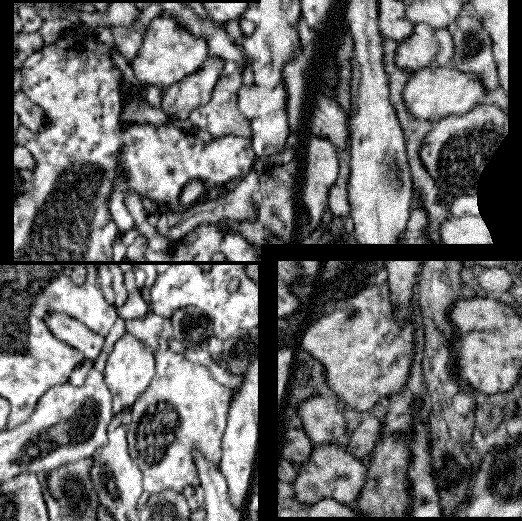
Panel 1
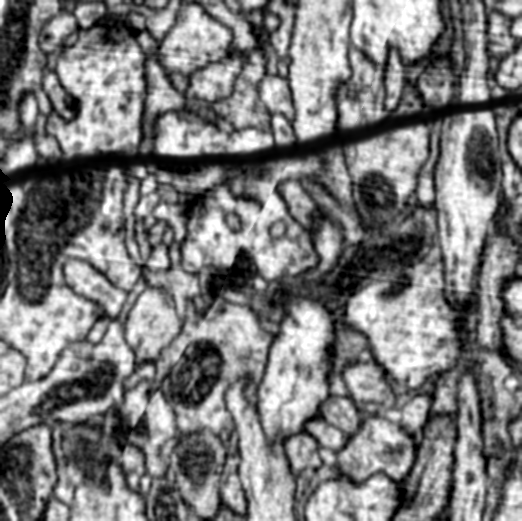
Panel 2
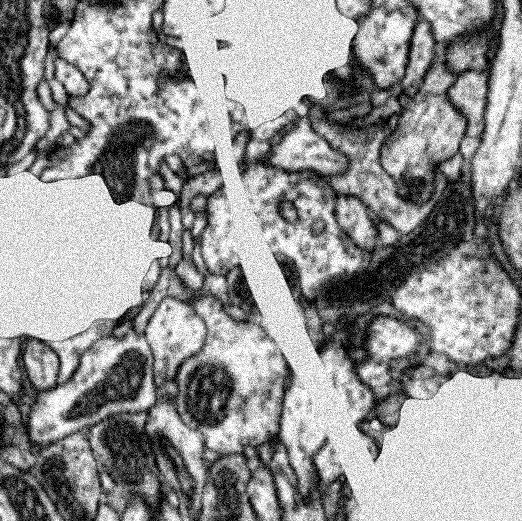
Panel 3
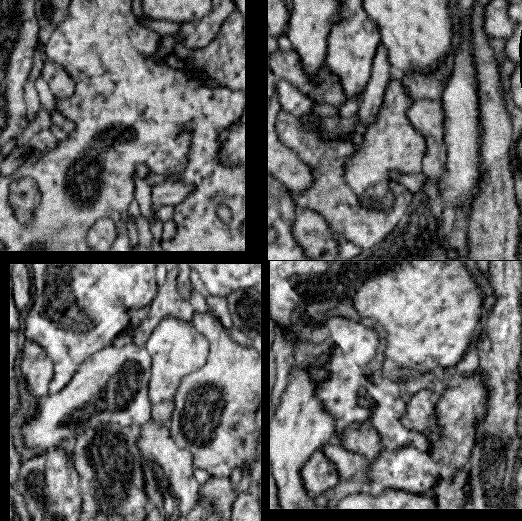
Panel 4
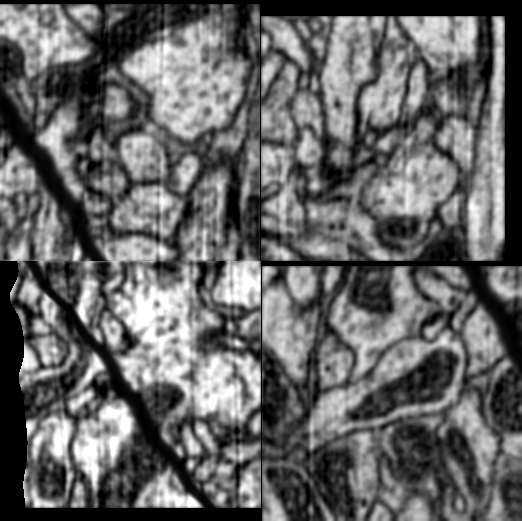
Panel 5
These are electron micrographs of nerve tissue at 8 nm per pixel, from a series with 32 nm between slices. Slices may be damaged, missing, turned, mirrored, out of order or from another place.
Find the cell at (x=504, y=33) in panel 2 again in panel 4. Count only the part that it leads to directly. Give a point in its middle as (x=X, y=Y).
(x=498, y=25)

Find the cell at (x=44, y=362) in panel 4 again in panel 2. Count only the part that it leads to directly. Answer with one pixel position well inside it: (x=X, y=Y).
(x=6, y=368)

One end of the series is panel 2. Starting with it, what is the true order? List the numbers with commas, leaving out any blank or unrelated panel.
2, 1, 5, 3, 4

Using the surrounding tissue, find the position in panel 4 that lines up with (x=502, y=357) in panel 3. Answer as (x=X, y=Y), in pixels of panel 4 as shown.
(x=451, y=368)

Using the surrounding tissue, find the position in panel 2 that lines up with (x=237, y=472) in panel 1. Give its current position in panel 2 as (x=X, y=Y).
(x=273, y=420)

